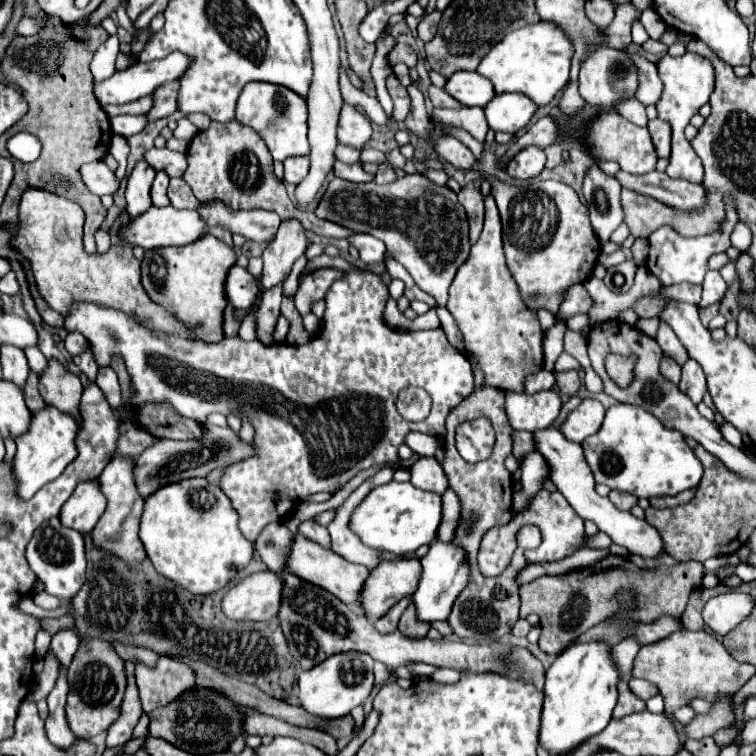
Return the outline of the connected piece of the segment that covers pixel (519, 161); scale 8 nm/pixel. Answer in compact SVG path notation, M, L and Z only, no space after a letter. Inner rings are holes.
M536 147L522 149L510 163L508 163L508 173L516 179L530 179L540 175L540 171L546 165L546 155L544 151Z

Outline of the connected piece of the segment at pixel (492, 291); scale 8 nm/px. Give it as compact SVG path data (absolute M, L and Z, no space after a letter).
M492 195L484 199L486 221L480 239L472 245L470 259L458 269L446 303L460 333L462 345L484 373L484 387L524 393L524 377L542 369L542 339L536 311L522 301L516 281L506 267L502 251L502 225Z

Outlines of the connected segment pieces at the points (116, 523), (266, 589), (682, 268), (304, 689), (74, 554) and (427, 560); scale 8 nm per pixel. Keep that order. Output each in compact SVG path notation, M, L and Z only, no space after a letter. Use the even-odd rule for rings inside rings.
M114 457L106 465L102 475L98 477L100 489L102 489L102 493L108 499L108 507L106 507L102 519L98 521L98 525L92 531L94 543L100 549L112 551L116 557L126 559L128 565L136 565L136 563L146 559L144 547L142 547L142 543L138 539L138 523L140 523L144 499L140 497L140 493L136 493L136 483L132 481L132 469L134 467L136 467L136 459L134 457Z
M252 573L224 595L222 609L232 621L268 621L280 609L280 593L282 577L278 573Z
M732 203L726 205L726 221L720 233L712 233L706 237L694 237L694 239L680 239L680 235L672 229L672 227L660 227L658 231L654 231L648 239L650 243L650 253L646 259L646 267L654 273L654 277L658 277L658 281L662 281L662 285L678 285L678 283L692 283L692 285L702 285L704 275L708 271L708 259L714 253L724 253L730 247L730 235L734 231L736 223L739 221L736 207Z
M348 651L348 653L338 653L338 655L328 657L326 661L322 661L310 671L302 671L298 677L302 707L312 715L328 717L328 719L338 719L338 717L348 715L354 707L362 705L370 695L374 687L372 667L374 667L374 661L370 655ZM350 677L354 677L354 681L348 681Z
M56 517L44 521L36 529L36 533L32 535L26 547L26 561L30 569L38 575L38 579L44 583L44 589L58 599L72 599L84 585L84 577L86 577L84 537L82 533L64 527Z
M434 541L430 545L428 555L422 557L420 563L422 563L424 571L422 571L420 585L418 585L416 593L412 595L412 601L414 601L416 611L418 611L418 619L426 621L426 623L448 619L448 613L452 611L452 605L454 605L456 597L468 585L470 567L468 567L468 561L466 561L466 551L460 545L454 545L454 543Z

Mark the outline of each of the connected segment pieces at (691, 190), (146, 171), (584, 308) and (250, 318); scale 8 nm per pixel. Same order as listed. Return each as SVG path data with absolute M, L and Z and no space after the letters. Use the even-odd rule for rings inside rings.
M620 171L616 175L620 179L620 185L626 189L632 189L636 193L654 197L670 207L690 211L704 205L704 187L696 183L688 183L684 179L672 179L666 173L652 171L646 175L632 175Z
M140 161L134 171L128 175L128 183L126 183L126 213L130 217L138 217L140 213L146 213L152 207L150 201L150 187L154 181L156 171L152 167L146 165L146 161Z
M582 285L570 287L560 305L560 313L568 319L576 313L588 313L588 309L592 309L592 297L588 297L588 291Z
M258 305L248 311L248 315L246 315L246 319L242 321L242 327L239 329L238 336L244 339L244 341L256 339L256 323L254 323L254 313L256 313L256 309L258 309Z

